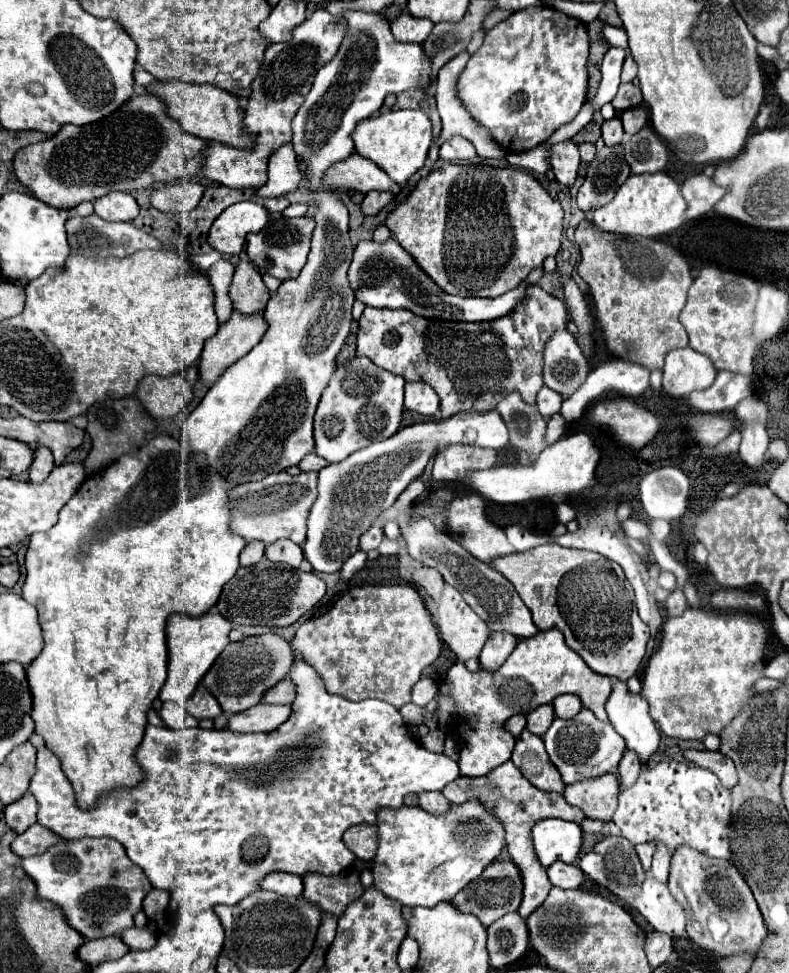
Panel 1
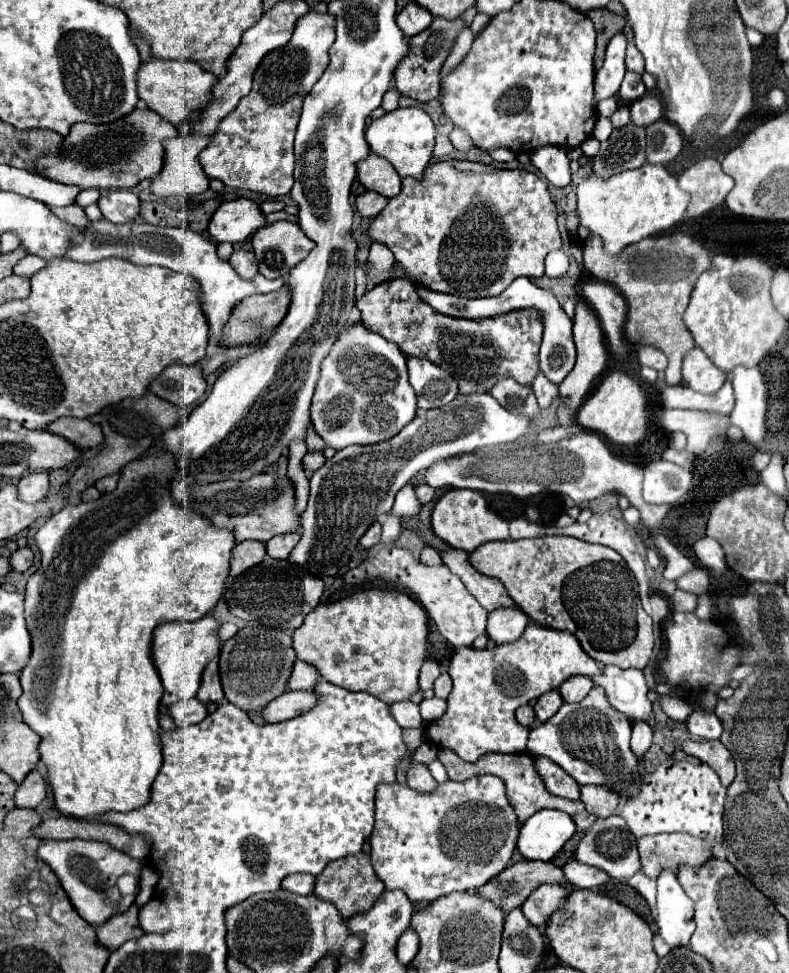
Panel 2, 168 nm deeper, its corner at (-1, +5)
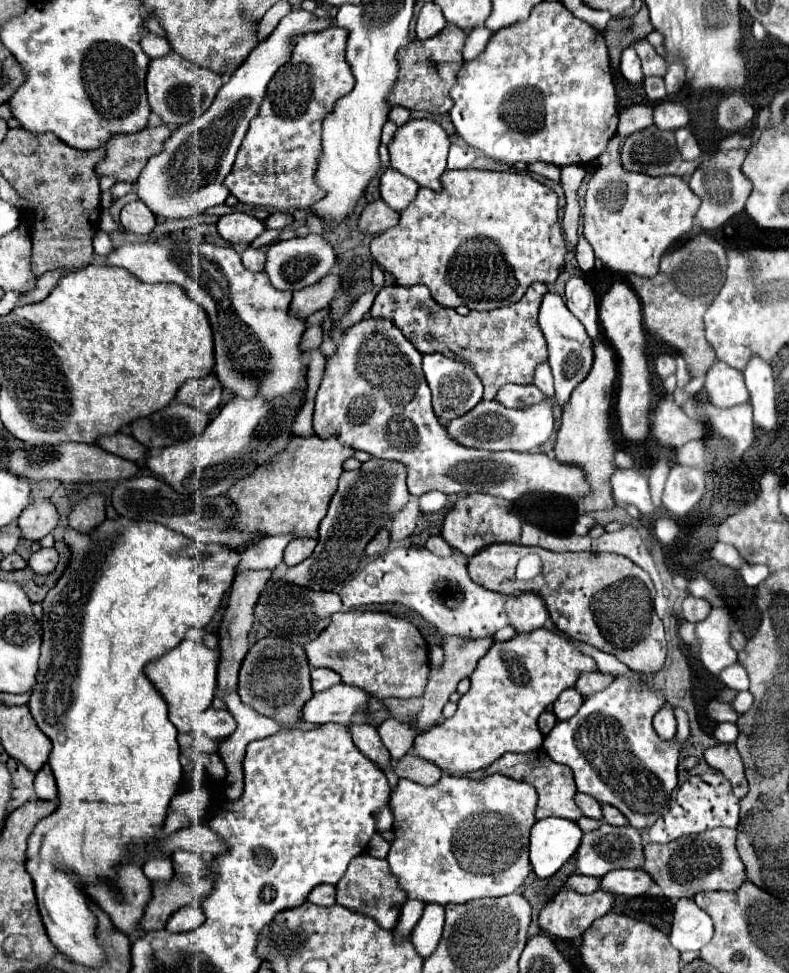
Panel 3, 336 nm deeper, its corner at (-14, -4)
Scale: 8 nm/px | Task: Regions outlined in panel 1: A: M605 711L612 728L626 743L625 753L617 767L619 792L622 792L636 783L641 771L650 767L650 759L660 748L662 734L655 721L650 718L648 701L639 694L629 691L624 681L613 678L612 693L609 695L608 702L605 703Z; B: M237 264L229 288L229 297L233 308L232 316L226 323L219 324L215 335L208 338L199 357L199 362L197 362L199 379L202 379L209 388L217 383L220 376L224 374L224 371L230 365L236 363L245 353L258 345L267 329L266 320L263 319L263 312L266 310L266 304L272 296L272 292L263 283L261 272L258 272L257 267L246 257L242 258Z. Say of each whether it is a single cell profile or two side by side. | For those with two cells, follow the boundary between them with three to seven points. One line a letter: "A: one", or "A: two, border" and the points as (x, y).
A: two, border (626, 750), (629, 749), (635, 753), (642, 770)
B: two, border (233, 311), (238, 310), (244, 315), (262, 314)

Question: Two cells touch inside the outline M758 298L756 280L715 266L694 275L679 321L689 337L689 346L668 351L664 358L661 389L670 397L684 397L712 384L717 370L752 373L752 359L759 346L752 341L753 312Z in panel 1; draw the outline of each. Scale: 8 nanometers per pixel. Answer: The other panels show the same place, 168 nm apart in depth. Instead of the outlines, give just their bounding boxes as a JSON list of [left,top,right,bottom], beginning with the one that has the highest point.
[[679,266,759,373],[661,346,717,398]]

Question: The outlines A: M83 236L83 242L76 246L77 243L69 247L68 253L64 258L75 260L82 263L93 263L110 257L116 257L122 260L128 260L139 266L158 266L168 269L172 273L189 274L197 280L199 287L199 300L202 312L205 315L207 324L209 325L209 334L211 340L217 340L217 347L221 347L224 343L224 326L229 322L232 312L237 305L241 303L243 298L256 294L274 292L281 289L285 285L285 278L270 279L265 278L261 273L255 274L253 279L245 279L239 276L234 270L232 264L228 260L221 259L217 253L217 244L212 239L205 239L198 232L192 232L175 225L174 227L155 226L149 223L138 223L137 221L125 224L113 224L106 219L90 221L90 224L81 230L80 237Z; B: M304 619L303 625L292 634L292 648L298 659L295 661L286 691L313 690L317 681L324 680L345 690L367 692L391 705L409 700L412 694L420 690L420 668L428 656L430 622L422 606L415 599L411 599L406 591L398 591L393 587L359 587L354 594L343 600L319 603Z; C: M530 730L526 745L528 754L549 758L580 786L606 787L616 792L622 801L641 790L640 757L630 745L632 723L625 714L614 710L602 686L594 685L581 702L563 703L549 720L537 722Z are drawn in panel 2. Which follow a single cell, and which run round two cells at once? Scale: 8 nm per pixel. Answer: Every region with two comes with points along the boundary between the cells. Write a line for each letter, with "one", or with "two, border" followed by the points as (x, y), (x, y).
A: one
B: two, border (298, 659), (310, 663), (317, 670), (321, 679)
C: one

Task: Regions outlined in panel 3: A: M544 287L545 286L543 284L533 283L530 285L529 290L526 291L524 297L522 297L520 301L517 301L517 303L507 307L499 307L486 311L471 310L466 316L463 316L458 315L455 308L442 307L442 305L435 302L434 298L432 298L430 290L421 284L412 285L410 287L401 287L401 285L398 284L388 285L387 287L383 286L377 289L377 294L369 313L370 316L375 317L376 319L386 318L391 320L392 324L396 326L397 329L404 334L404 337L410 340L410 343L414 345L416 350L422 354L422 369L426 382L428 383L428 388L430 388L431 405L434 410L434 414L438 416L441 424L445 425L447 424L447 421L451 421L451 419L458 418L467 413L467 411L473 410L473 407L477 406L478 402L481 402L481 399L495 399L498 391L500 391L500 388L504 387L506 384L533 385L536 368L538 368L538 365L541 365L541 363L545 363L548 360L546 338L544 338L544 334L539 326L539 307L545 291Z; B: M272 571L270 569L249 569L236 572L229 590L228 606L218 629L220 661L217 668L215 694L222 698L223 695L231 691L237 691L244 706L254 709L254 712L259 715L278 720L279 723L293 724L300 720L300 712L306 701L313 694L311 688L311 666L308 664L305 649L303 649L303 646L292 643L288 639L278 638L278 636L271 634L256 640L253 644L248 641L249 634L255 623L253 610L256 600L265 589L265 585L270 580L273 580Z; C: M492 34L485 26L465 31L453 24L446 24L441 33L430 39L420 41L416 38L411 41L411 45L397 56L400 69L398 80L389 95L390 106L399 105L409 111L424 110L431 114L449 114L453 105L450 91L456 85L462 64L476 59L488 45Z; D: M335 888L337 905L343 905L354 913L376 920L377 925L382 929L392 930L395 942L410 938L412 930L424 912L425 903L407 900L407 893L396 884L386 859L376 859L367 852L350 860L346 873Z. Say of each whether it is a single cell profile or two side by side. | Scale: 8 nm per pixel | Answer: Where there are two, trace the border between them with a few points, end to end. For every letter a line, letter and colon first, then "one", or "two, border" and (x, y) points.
A: two, border (423, 356), (437, 352), (457, 359), (479, 379), (482, 385), (483, 398)
B: two, border (251, 644), (243, 656), (238, 669), (237, 690)
C: two, border (468, 31), (462, 48), (462, 58), (465, 61)
D: two, border (407, 900), (401, 905), (396, 922), (390, 929)

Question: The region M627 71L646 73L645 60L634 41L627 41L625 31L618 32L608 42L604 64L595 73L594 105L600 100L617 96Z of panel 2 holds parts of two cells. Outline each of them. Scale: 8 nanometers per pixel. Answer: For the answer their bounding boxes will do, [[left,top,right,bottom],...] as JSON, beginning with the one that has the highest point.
[[594,31,628,105],[626,41,646,74]]

